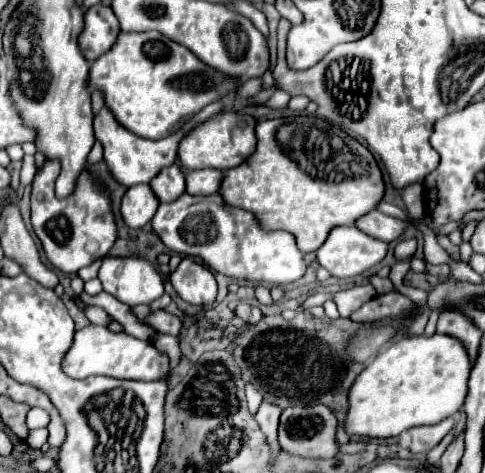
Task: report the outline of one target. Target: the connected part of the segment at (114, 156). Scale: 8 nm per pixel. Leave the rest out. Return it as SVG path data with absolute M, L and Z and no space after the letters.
M104 106L94 118L94 134L96 134L96 140L100 140L104 146L104 160L108 164L112 176L124 186L148 184L164 166L174 164L176 150L182 140L182 132L174 132L172 136L166 136L162 140L140 138L140 136L132 134L130 130L126 130L122 124L118 124L108 106Z

